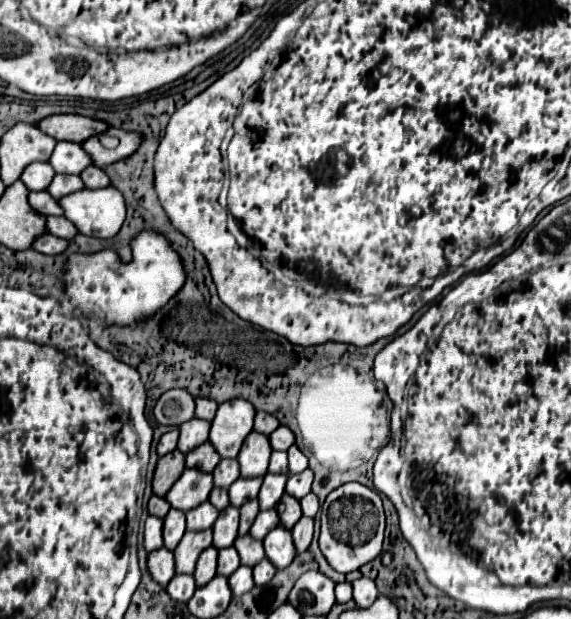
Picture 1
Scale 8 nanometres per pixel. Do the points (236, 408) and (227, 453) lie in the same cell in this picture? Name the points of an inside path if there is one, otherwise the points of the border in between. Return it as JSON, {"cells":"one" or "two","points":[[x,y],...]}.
{"cells":"one","points":[[223,451]]}

